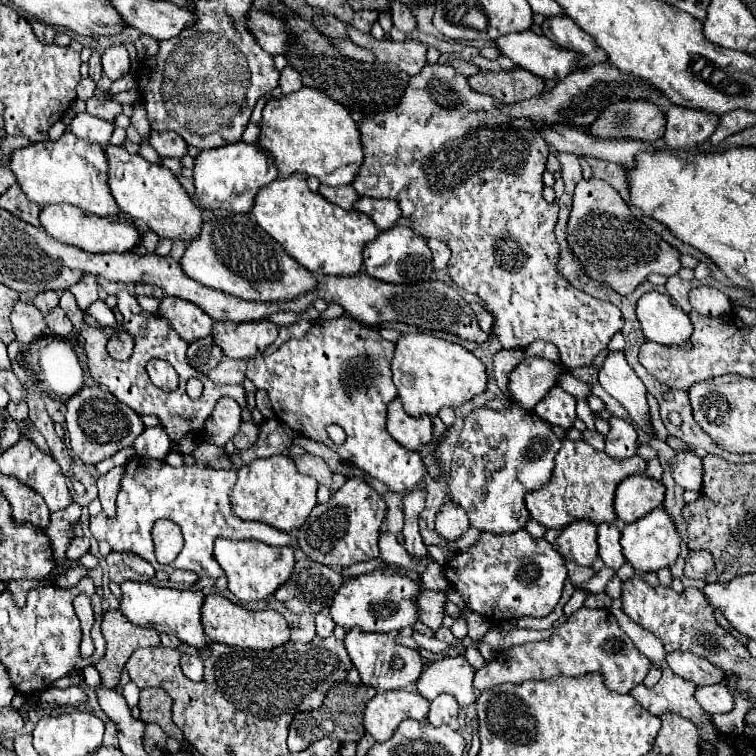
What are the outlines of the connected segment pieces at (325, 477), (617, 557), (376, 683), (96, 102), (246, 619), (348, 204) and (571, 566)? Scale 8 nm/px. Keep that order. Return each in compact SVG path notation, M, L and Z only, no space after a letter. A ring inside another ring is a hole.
M303 454L303 456L295 456L293 460L295 460L295 464L297 464L301 474L313 476L319 486L331 488L331 484L333 484L333 472L323 462L323 458L317 458L317 456L311 456L311 454Z
M603 522L597 526L597 544L599 544L599 556L603 558L605 566L619 570L625 564L625 556L621 552L621 530L615 522Z
M353 628L347 632L345 636L345 648L349 652L349 658L353 660L353 666L359 670L361 674L361 680L363 684L367 686L373 686L381 692L385 690L403 690L403 688L415 688L419 676L421 676L421 670L423 670L423 658L419 654L419 650L413 650L413 648L403 648L403 646L395 646L395 642L387 636L387 634L369 634L369 632L363 632L361 628ZM393 656L401 656L405 660L405 666L403 670L399 672L393 672L391 670L391 660Z
M93 96L87 100L87 114L97 116L101 120L113 120L121 112L121 106L117 102L111 102L103 96Z
M207 594L203 608L201 608L201 624L209 640L229 644L229 646L241 646L251 650L265 650L265 648L277 648L279 644L285 644L289 640L289 626L281 614L275 610L265 612L249 612L221 594Z
M347 184L347 186L339 186L339 188L331 188L331 186L321 186L319 192L333 204L345 208L345 210L353 210L353 204L359 200L357 192Z
M565 560L567 564L567 570L569 570L569 578L575 586L581 586L585 582L589 582L593 576L595 576L595 570L593 568L585 568L585 566L577 566L575 562L569 562Z

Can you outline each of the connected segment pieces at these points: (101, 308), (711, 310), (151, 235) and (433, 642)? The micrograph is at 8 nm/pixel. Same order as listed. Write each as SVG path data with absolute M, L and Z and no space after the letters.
M97 300L95 304L91 304L91 306L87 308L87 314L89 314L91 318L95 318L101 326L117 326L117 320L115 320L113 312L107 308L107 304L105 304L103 300Z
M697 286L697 288L693 288L689 292L689 302L691 302L693 310L697 310L699 314L713 316L713 318L733 312L729 298L721 290L713 288L713 286Z
M145 230L145 232L141 232L141 244L147 248L149 254L155 254L155 250L159 246L159 236L153 230Z
M414 630L412 638L417 642L418 646L430 650L433 653L441 653L450 648L447 642L437 640L436 638L427 638L416 630Z

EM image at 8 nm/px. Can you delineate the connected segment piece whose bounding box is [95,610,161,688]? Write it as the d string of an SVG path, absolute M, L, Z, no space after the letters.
M109 610L103 614L101 624L103 636L107 640L107 654L95 668L101 674L101 682L107 688L117 688L121 672L127 664L127 658L143 646L161 646L159 634L153 628L133 626L119 610Z

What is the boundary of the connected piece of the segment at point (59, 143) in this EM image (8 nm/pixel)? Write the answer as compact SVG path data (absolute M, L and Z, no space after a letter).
M65 130L65 134L55 142L47 140L15 150L11 154L9 168L17 176L17 182L27 198L31 202L37 202L39 206L71 204L101 218L119 216L121 212L115 198L111 196L111 188L107 182L109 162L105 150L99 144L91 144L89 140L79 140L69 130Z

